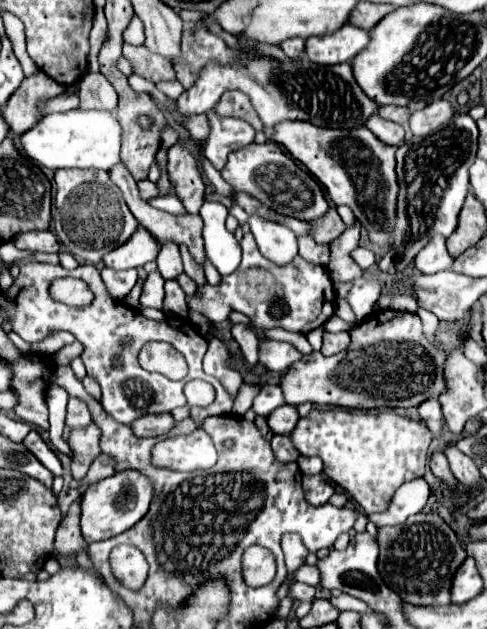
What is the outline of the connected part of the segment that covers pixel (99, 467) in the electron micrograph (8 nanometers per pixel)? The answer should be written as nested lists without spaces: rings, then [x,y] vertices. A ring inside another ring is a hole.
[[[101,453],[93,460],[93,464],[89,466],[87,476],[85,476],[81,482],[73,480],[73,482],[71,482],[71,488],[79,488],[81,484],[93,484],[93,482],[99,482],[101,478],[107,478],[107,476],[111,476],[113,472],[115,472],[115,463],[113,459]]]

